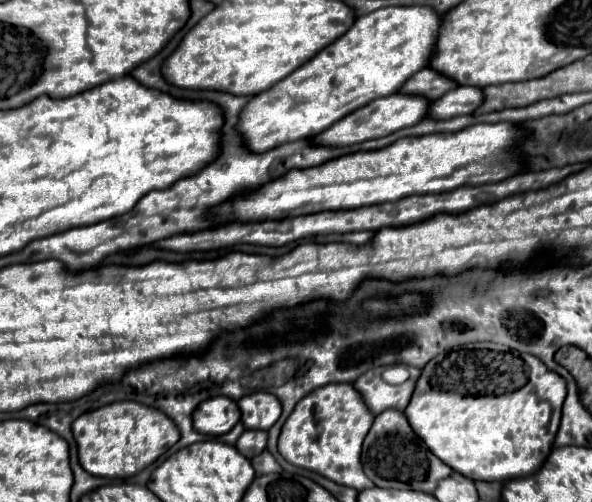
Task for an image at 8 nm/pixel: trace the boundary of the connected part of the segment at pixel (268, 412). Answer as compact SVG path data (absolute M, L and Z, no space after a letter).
M250 393L238 401L242 423L246 429L264 429L268 431L280 417L278 399L270 393Z

